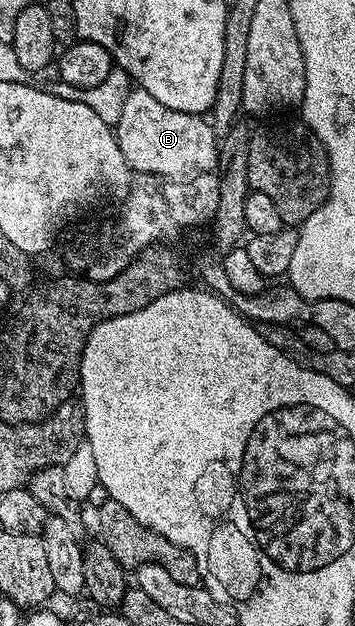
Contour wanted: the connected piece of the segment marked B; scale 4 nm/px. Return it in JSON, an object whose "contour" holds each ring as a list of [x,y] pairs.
{"contour":[[[132,89],[129,92],[113,130],[132,172],[175,177],[171,175],[203,175],[206,171],[214,172],[218,168],[220,140],[214,126],[204,116],[181,113],[177,109],[169,109],[169,105],[161,105],[161,101],[157,101],[157,97],[153,97],[148,91]]]}

